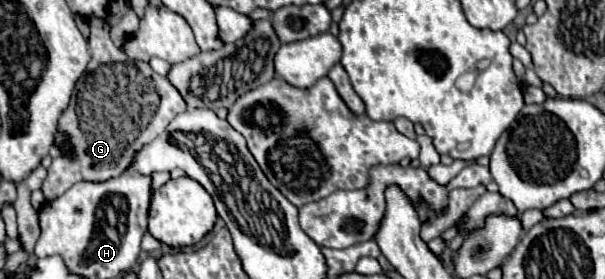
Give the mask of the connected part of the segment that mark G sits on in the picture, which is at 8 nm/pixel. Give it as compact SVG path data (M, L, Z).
M97 16L89 20L91 62L85 76L79 78L67 110L59 118L59 130L71 134L75 158L55 158L41 186L47 200L57 198L73 182L101 182L119 176L131 164L131 154L139 146L155 140L169 122L185 112L185 100L179 90L163 76L155 74L147 62L131 60L109 38L109 24Z

